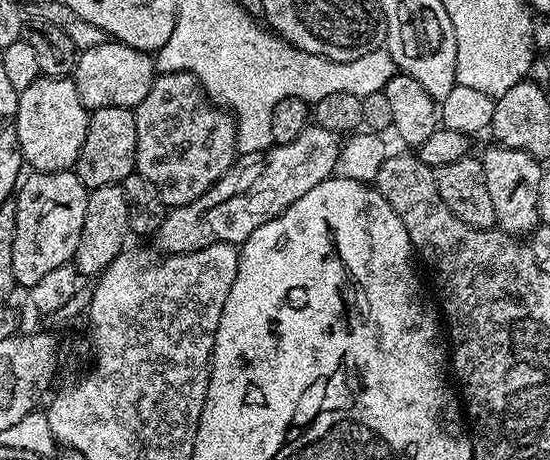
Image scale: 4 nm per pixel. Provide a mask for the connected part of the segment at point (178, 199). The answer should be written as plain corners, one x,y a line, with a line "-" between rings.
159,73
156,76
153,87
149,87
149,95
141,99
141,103
135,106
135,122
137,123
137,155
135,156
135,168
153,187
157,187
157,195
161,195
164,205
174,207
176,205
188,205
197,200
209,187
213,187
233,168
234,157
237,157
237,126
230,116
218,105
207,100
207,95
199,85
199,80
192,73

